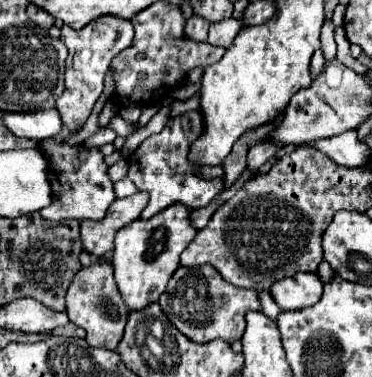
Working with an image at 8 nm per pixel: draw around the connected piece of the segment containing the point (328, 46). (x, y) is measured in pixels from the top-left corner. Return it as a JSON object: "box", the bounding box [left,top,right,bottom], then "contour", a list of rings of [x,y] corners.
{"box":[321,20,335,58],"contour":[[[325,20],[323,24],[323,32],[321,32],[321,50],[325,54],[325,58],[335,58],[335,24],[331,20]]]}

